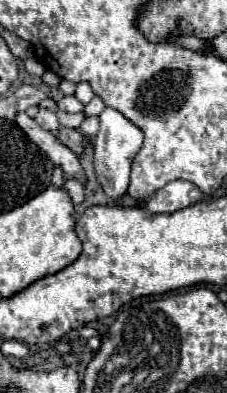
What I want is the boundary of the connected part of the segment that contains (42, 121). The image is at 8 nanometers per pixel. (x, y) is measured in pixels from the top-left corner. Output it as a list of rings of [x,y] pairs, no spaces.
[[[39,107],[37,115],[35,115],[35,121],[37,121],[43,129],[47,129],[47,131],[57,131],[57,129],[59,129],[59,121],[57,121],[55,111],[45,109],[45,107]]]

